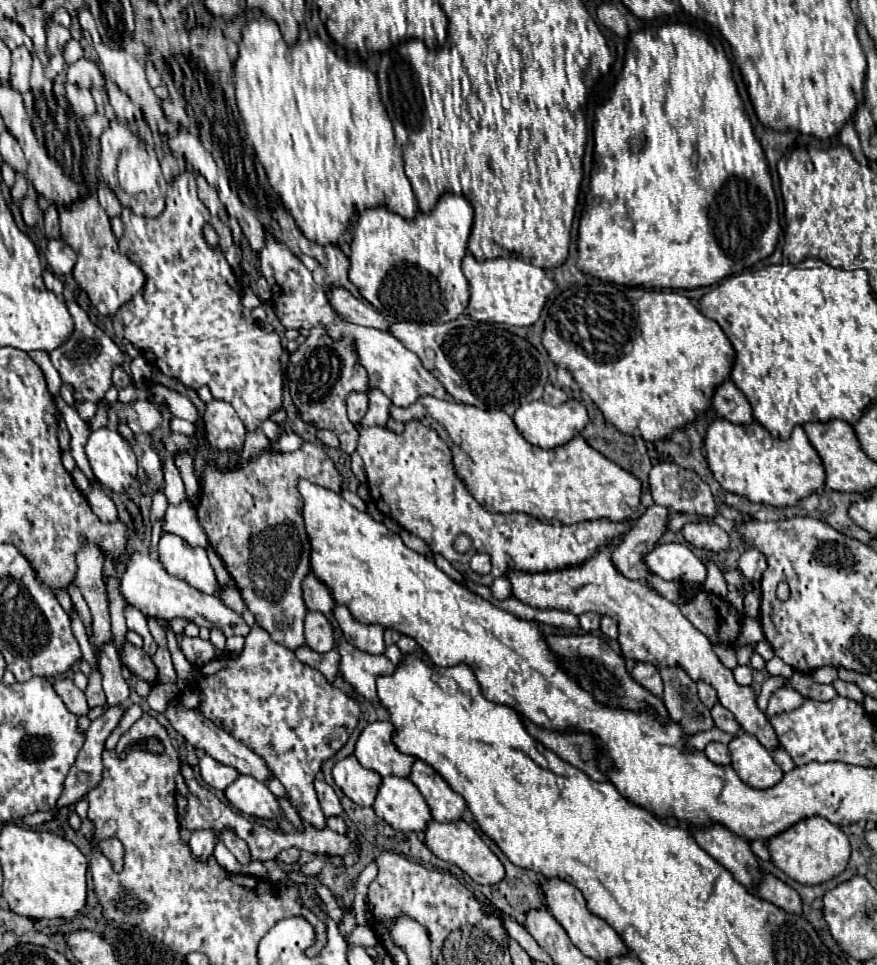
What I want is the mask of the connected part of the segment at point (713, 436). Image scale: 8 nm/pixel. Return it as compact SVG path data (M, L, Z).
M714 420L704 434L704 450L718 484L726 492L740 494L750 502L792 506L824 486L822 460L808 442L802 426L794 426L788 440L778 440L758 422L740 426L728 420Z

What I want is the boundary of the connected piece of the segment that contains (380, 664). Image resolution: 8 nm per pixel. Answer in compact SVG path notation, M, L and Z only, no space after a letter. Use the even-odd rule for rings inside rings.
M342 634L336 642L338 654L340 654L340 674L342 678L354 688L358 690L366 700L370 700L374 706L378 704L376 698L376 682L374 678L380 674L392 674L394 672L394 664L384 656L370 656L368 652L358 652L358 648L354 648Z

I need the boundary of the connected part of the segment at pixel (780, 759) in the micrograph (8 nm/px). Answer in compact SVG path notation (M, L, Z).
M778 746L778 748L772 752L772 756L774 756L774 762L776 762L784 772L790 772L790 770L794 768L792 758L788 756L788 752L786 752L782 746Z

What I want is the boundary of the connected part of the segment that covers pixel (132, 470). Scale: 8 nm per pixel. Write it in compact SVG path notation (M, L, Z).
M110 426L92 430L86 442L86 456L96 480L112 492L128 490L130 482L136 478L136 454Z

